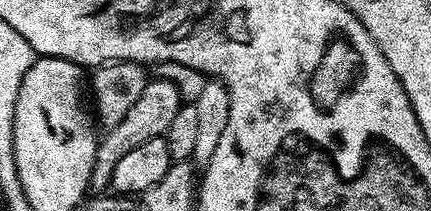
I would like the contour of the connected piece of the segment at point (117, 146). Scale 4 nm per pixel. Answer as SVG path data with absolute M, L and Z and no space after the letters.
M159 77L147 80L144 91L140 91L136 103L132 103L128 115L124 115L124 119L120 119L120 123L109 126L103 132L106 134L101 134L94 160L94 170L90 176L90 189L95 194L105 194L110 189L112 171L116 171L116 163L120 163L120 159L124 159L124 155L128 155L128 151L132 151L132 147L140 147L140 143L144 143L148 139L165 137L176 111L180 111L183 103L180 91L176 91L176 87L172 87L172 83Z

